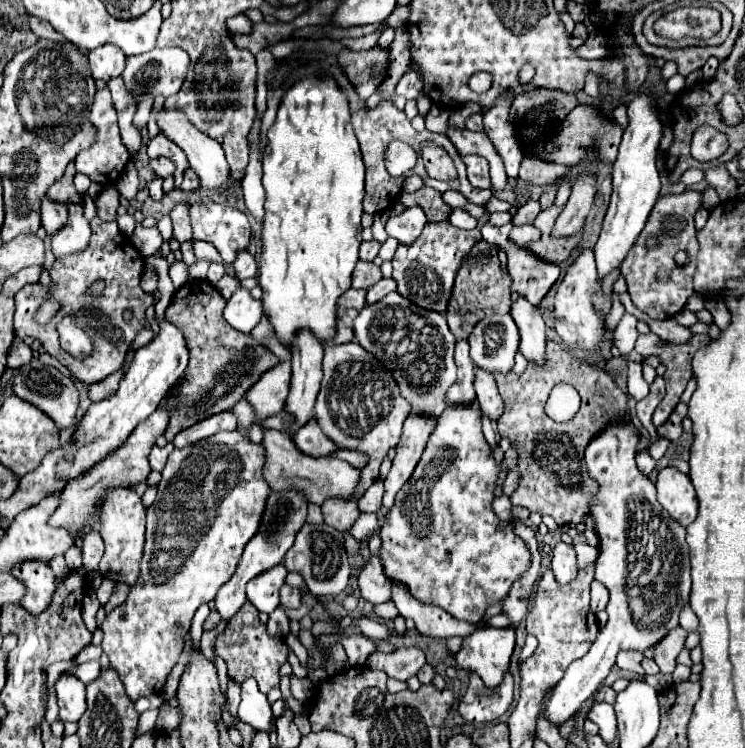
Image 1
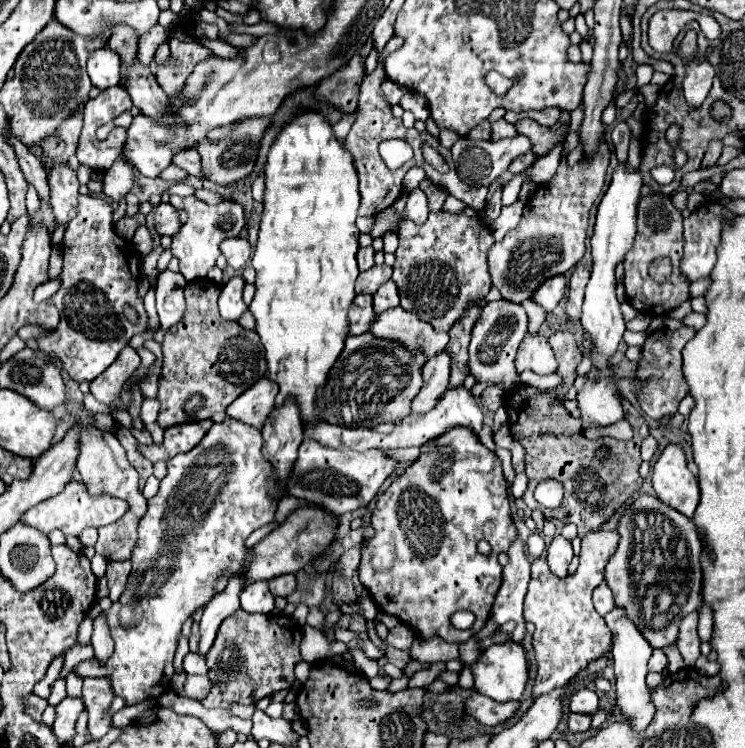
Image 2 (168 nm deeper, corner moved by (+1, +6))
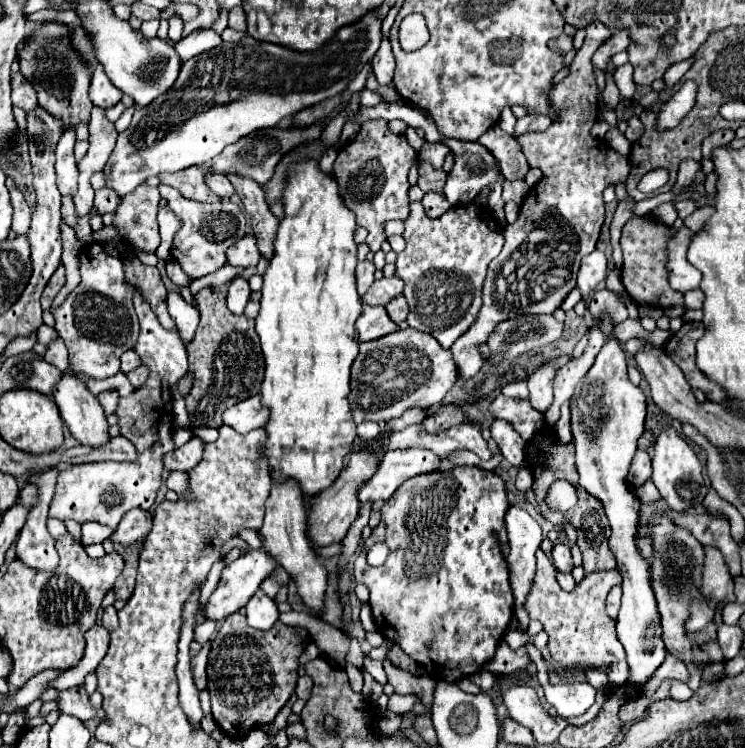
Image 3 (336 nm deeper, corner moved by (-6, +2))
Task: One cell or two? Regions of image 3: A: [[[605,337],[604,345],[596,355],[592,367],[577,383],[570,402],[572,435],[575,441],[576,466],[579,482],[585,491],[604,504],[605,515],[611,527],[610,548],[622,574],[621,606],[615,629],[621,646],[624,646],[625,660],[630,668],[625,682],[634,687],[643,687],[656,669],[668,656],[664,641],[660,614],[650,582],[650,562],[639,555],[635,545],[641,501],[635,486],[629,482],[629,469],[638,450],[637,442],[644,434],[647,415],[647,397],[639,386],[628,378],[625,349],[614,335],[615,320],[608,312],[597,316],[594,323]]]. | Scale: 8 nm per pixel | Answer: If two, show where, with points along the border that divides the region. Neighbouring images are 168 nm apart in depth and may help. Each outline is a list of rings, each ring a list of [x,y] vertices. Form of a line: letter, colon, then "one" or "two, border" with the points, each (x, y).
A: one

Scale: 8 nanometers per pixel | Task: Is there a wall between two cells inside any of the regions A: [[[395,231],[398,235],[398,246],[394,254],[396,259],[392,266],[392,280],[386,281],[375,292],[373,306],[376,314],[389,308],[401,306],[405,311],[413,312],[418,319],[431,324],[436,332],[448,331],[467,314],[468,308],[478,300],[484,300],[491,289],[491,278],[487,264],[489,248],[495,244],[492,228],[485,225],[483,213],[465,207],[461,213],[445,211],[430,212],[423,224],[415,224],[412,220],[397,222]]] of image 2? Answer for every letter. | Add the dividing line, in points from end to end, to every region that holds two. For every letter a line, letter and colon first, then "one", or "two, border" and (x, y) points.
A: two, border (391, 280), (395, 283), (400, 305)

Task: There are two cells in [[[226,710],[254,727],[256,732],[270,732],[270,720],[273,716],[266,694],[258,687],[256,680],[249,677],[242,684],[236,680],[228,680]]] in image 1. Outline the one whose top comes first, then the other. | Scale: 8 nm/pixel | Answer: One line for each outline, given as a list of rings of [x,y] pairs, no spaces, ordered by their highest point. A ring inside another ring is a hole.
[[[252,677],[241,684],[241,700],[236,717],[254,727],[256,732],[271,731],[270,720],[273,714],[266,697]]]
[[[228,680],[228,689],[226,689],[226,698],[228,698],[228,704],[226,710],[237,716],[237,709],[241,700],[241,684],[236,680]]]

